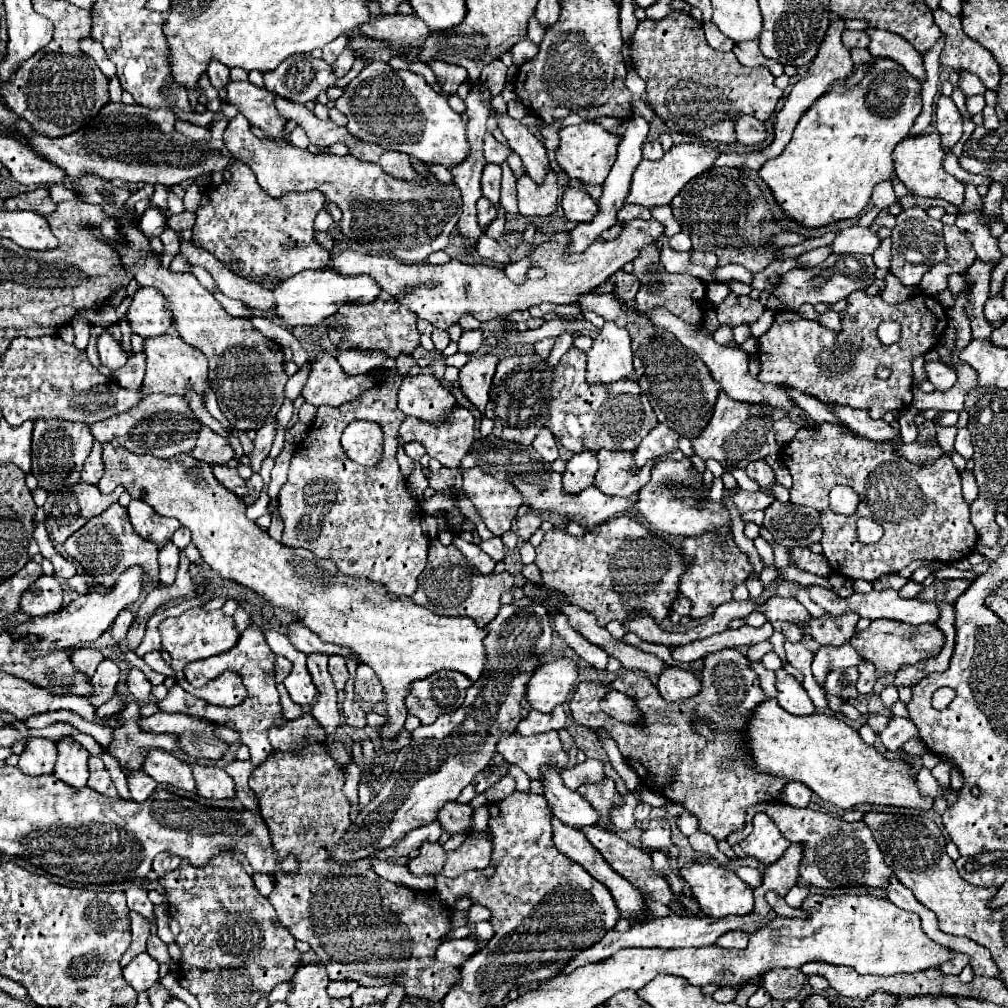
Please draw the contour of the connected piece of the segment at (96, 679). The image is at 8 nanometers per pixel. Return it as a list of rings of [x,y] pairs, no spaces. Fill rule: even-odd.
[[[105,659],[105,661],[97,667],[95,675],[91,677],[93,691],[91,691],[91,697],[89,697],[89,701],[91,701],[95,707],[107,703],[107,701],[115,695],[115,687],[117,687],[117,683],[119,683],[119,675],[121,675],[121,671],[119,671],[119,667],[117,667],[111,659]]]

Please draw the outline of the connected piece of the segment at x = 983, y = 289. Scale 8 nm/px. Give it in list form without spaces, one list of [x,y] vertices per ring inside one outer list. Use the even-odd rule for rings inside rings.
[[[975,259],[975,263],[967,271],[969,287],[967,287],[965,315],[971,321],[975,339],[989,339],[993,331],[993,327],[987,323],[983,313],[985,302],[989,298],[991,271],[993,271],[993,263],[987,263],[981,259]]]

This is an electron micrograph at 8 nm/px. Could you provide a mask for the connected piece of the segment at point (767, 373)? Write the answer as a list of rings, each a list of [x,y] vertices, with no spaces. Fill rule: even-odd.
[[[855,291],[847,299],[847,307],[839,313],[841,331],[821,327],[817,321],[807,321],[799,313],[779,311],[771,329],[759,337],[759,381],[783,383],[801,393],[813,395],[823,403],[837,403],[855,409],[865,409],[871,419],[881,419],[887,411],[901,411],[911,405],[911,359],[925,355],[939,343],[939,335],[947,329],[947,315],[941,303],[927,295],[917,295],[907,303],[889,305],[883,299],[869,297],[865,291]],[[893,319],[901,325],[901,339],[895,345],[883,345],[877,339],[881,321]],[[877,367],[891,369],[887,381],[875,377]]]

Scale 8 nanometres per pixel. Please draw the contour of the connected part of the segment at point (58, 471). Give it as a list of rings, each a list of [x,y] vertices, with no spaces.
[[[39,419],[35,421],[33,431],[33,469],[31,473],[37,477],[39,487],[47,491],[57,491],[59,487],[69,487],[81,481],[81,469],[91,453],[93,439],[91,431],[83,423],[63,423],[61,419]]]

